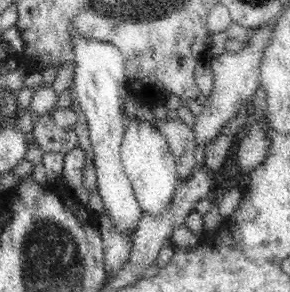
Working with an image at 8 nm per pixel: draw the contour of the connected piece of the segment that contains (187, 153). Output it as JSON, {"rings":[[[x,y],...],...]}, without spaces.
{"rings":[[[179,118],[159,121],[157,129],[168,141],[171,154],[177,162],[177,173],[181,181],[185,181],[197,167],[195,160],[196,137],[193,128],[189,128]]]}

